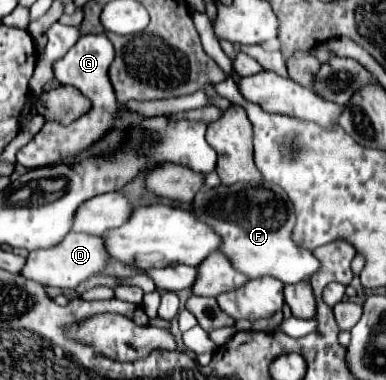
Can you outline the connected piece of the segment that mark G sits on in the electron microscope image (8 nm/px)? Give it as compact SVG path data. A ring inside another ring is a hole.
M99 33L99 35L81 37L61 59L53 63L55 79L63 85L75 85L91 101L91 109L83 117L79 117L75 123L67 126L55 121L46 121L41 131L23 149L19 149L19 153L16 154L16 162L30 169L57 165L67 159L75 159L79 153L87 151L93 143L97 143L109 133L115 117L123 113L115 99L113 85L109 81L109 65L113 57L115 57L115 51L113 51L111 41L107 39L105 33Z

